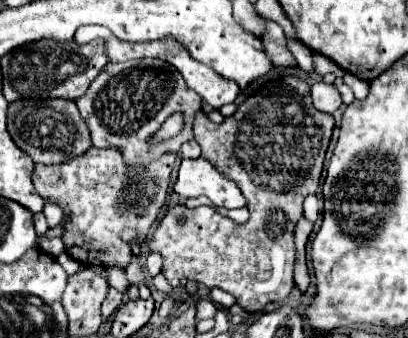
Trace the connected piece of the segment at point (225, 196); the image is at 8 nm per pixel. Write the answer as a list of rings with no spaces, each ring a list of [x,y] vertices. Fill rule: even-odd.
[[[182,160],[178,180],[174,184],[174,192],[182,198],[190,196],[208,196],[214,206],[224,208],[240,208],[246,206],[246,200],[240,188],[224,178],[208,160]]]

